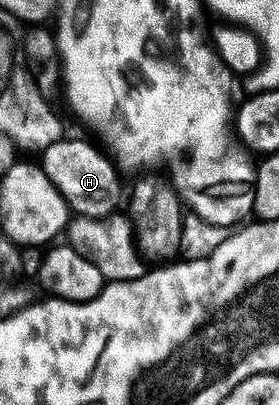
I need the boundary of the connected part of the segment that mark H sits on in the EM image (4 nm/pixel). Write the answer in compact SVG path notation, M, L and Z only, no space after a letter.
M69 138L52 142L52 146L41 152L40 166L44 174L48 174L48 182L60 190L66 203L77 215L109 218L119 211L118 203L124 200L122 184L118 181L120 172L111 157L97 143L94 144Z

